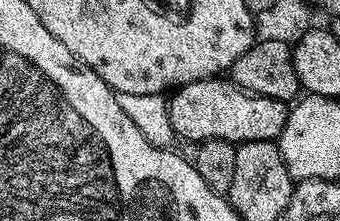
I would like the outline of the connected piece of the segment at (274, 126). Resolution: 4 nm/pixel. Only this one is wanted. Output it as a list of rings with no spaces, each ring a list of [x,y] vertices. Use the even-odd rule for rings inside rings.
[[[224,77],[194,81],[179,88],[168,99],[170,125],[174,125],[181,140],[189,139],[192,145],[204,143],[207,139],[224,139],[237,145],[279,140],[289,110],[289,104],[274,97],[251,95]]]

